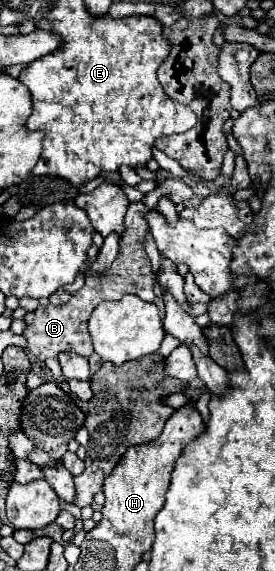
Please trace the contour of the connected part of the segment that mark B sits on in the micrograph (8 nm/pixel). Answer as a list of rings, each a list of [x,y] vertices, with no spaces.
[[[131,203],[125,215],[125,235],[121,237],[119,243],[119,255],[111,265],[111,271],[107,269],[101,275],[93,275],[87,273],[85,285],[65,303],[59,307],[47,305],[47,307],[37,307],[33,313],[25,313],[23,321],[25,321],[25,331],[23,337],[27,339],[27,353],[31,353],[37,361],[45,361],[45,359],[57,359],[59,353],[75,353],[81,357],[89,357],[93,353],[93,343],[89,339],[89,331],[87,331],[87,321],[93,313],[93,309],[101,303],[101,301],[117,301],[121,299],[125,293],[133,293],[137,297],[141,297],[143,301],[155,301],[155,273],[151,267],[149,257],[143,253],[143,245],[141,245],[141,231],[147,229],[145,225],[145,215],[149,213],[149,207],[145,203]]]

